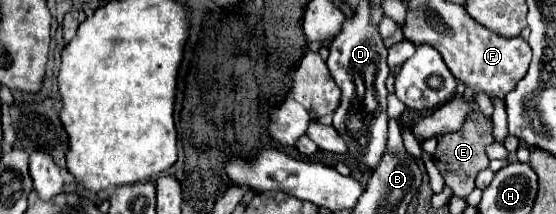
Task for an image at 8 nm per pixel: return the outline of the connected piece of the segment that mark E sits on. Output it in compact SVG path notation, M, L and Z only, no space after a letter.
M472 110L470 116L466 116L466 122L462 124L462 128L458 132L450 132L450 134L442 134L438 138L438 146L436 152L432 156L436 168L440 170L444 182L448 188L452 188L454 196L458 198L468 198L468 194L474 190L474 180L476 174L484 168L488 168L488 156L486 156L486 146L494 142L492 136L492 122L478 110Z

